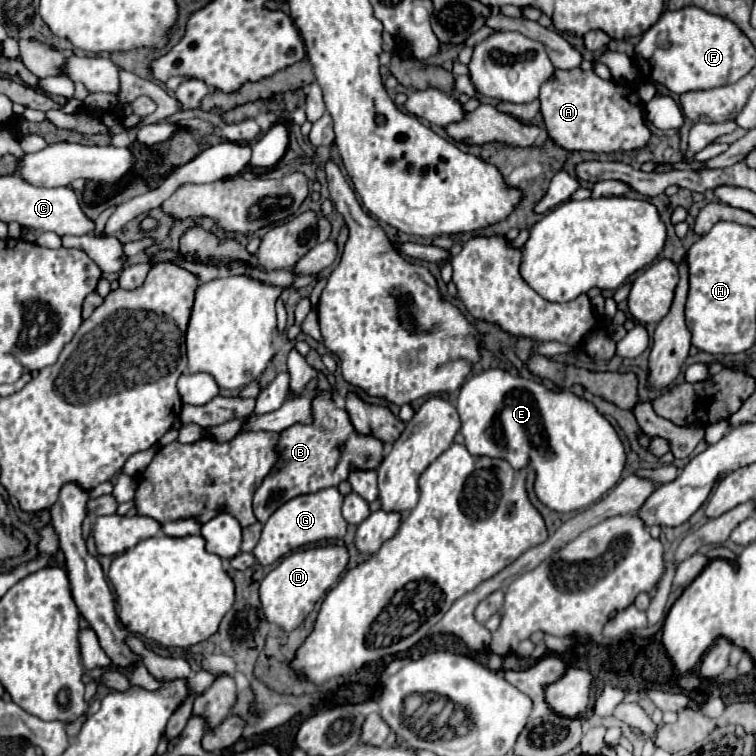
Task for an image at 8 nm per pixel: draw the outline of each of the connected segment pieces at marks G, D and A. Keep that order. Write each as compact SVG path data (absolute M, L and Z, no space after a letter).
M338 488L320 490L316 494L292 498L292 502L286 502L280 506L264 524L262 536L254 548L254 556L262 566L274 564L278 558L286 556L288 552L302 548L306 544L316 544L322 540L340 540L346 534L346 522L340 514L344 496L338 492Z
M318 546L308 550L296 550L286 556L262 582L260 582L260 602L266 620L280 626L284 632L298 628L304 618L314 610L316 602L326 596L326 592L338 584L342 572L348 564L348 552L344 546Z
M556 68L540 90L540 102L546 130L564 150L626 152L644 148L650 140L638 90L632 84L602 80L594 70Z

